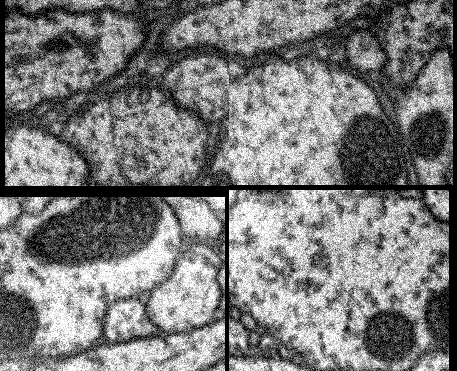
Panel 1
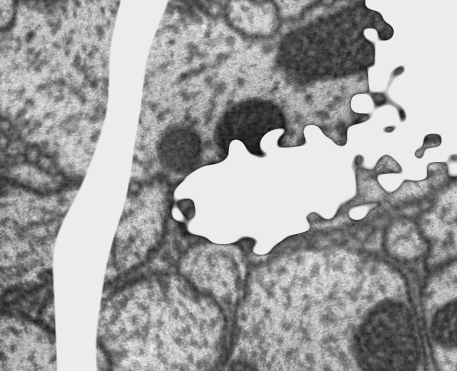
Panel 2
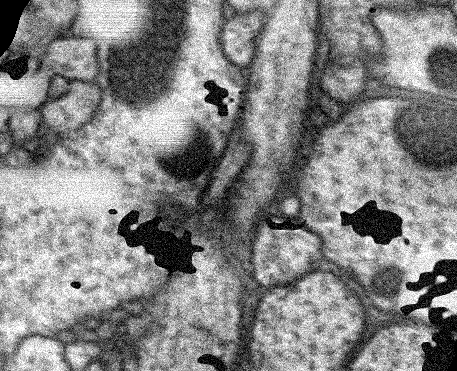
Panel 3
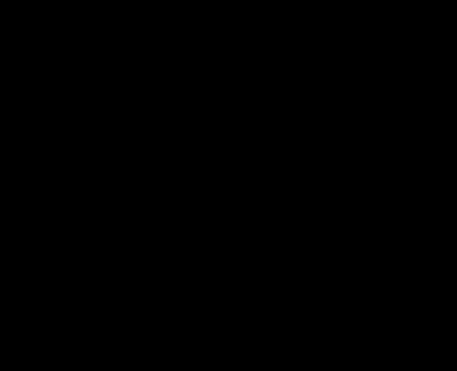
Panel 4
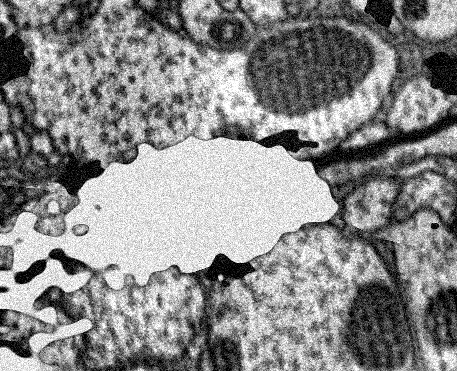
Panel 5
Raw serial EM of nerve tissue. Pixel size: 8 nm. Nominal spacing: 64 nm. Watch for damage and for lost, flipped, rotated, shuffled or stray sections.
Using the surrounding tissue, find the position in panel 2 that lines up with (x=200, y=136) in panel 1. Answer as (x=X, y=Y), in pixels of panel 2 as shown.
(x=219, y=325)

